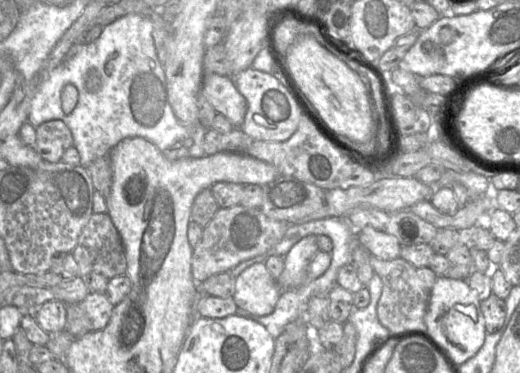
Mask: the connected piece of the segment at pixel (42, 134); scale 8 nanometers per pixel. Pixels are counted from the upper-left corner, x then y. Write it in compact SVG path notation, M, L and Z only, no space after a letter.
M49 120L36 129L36 142L32 147L42 160L56 163L63 153L73 147L73 137L69 128L61 120Z

